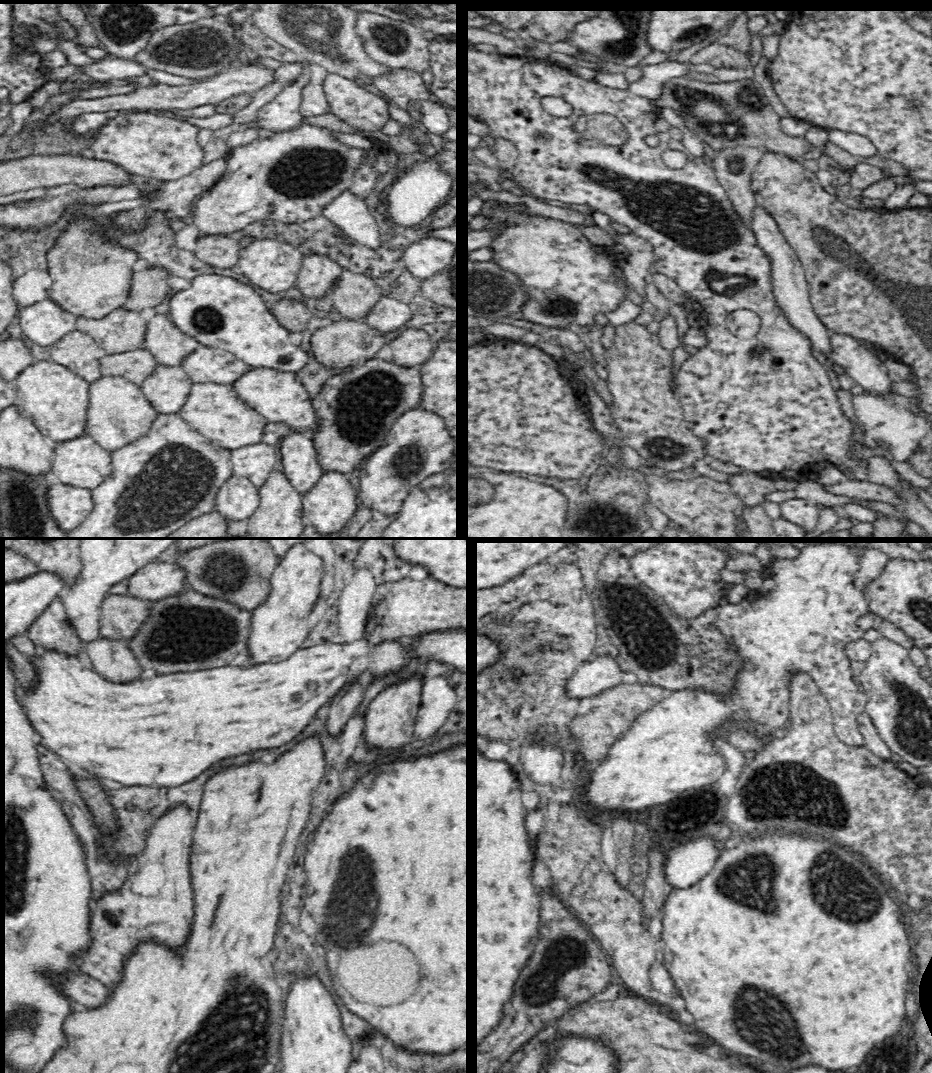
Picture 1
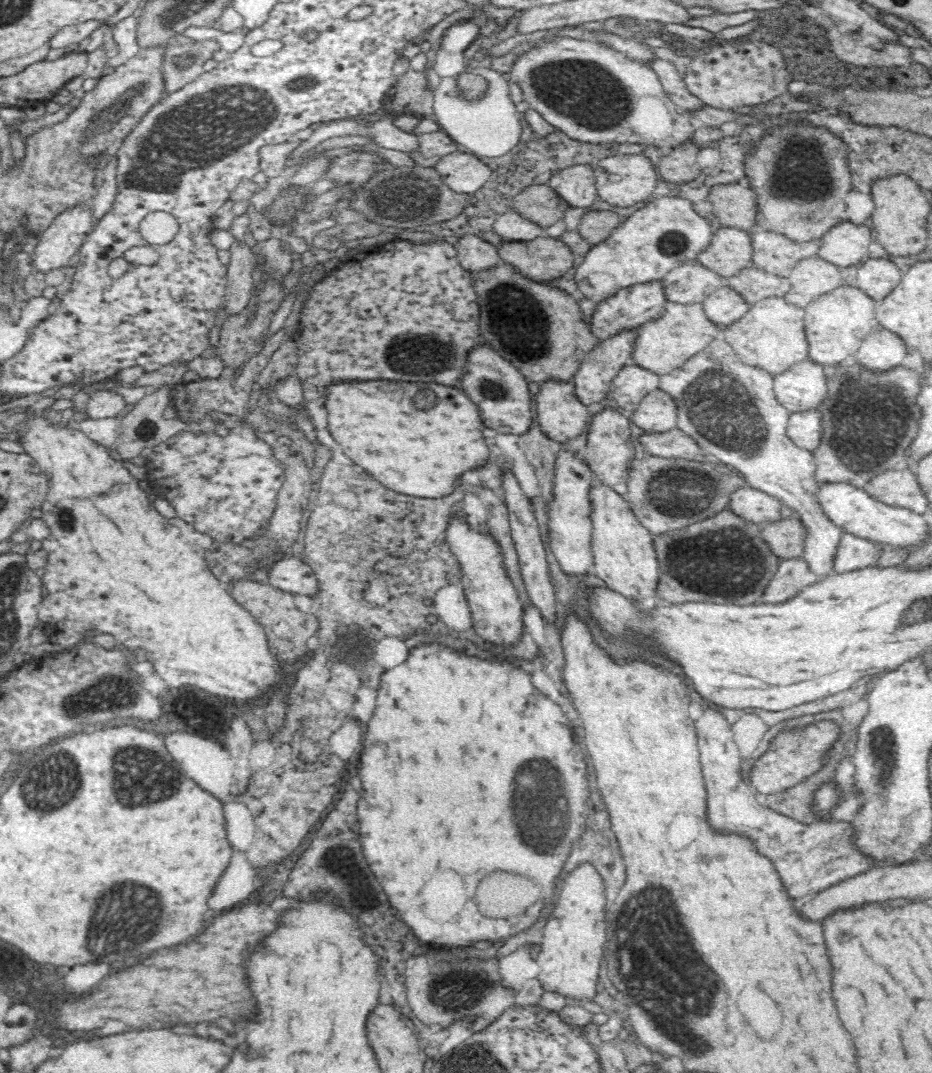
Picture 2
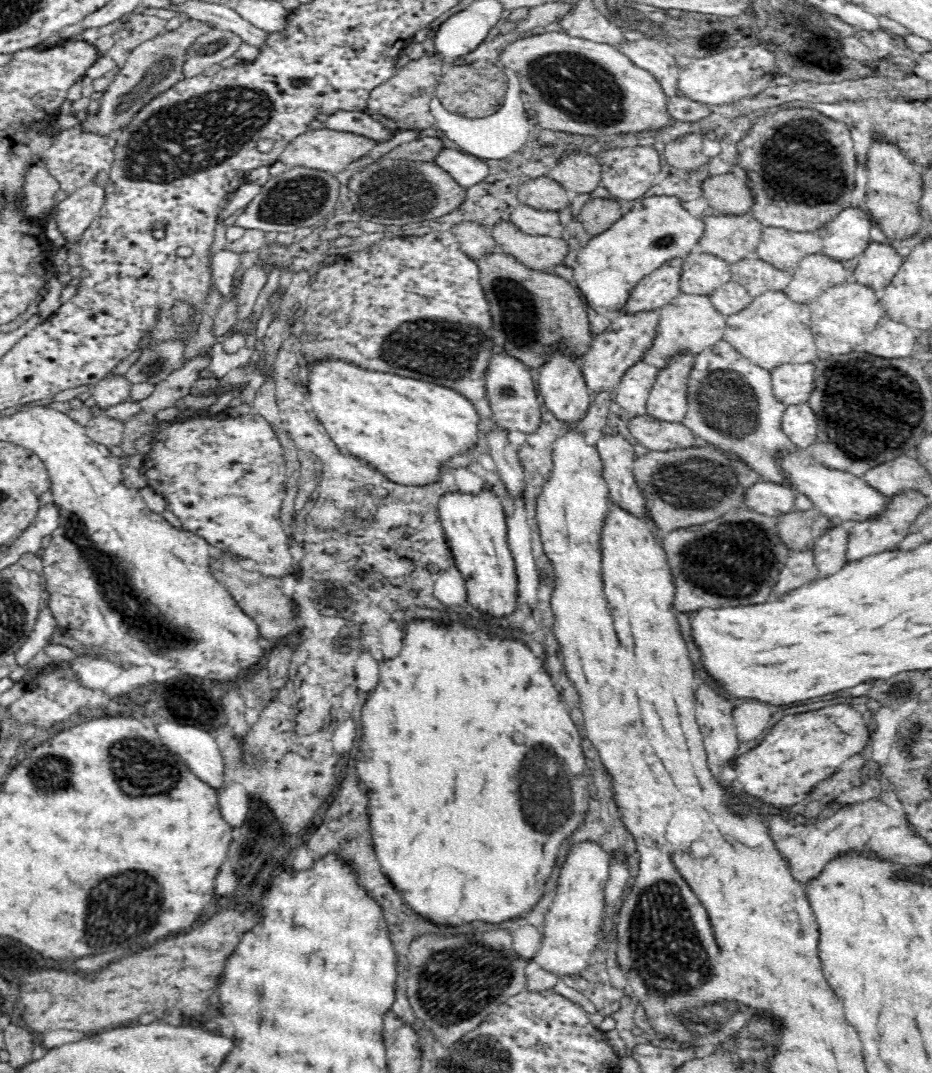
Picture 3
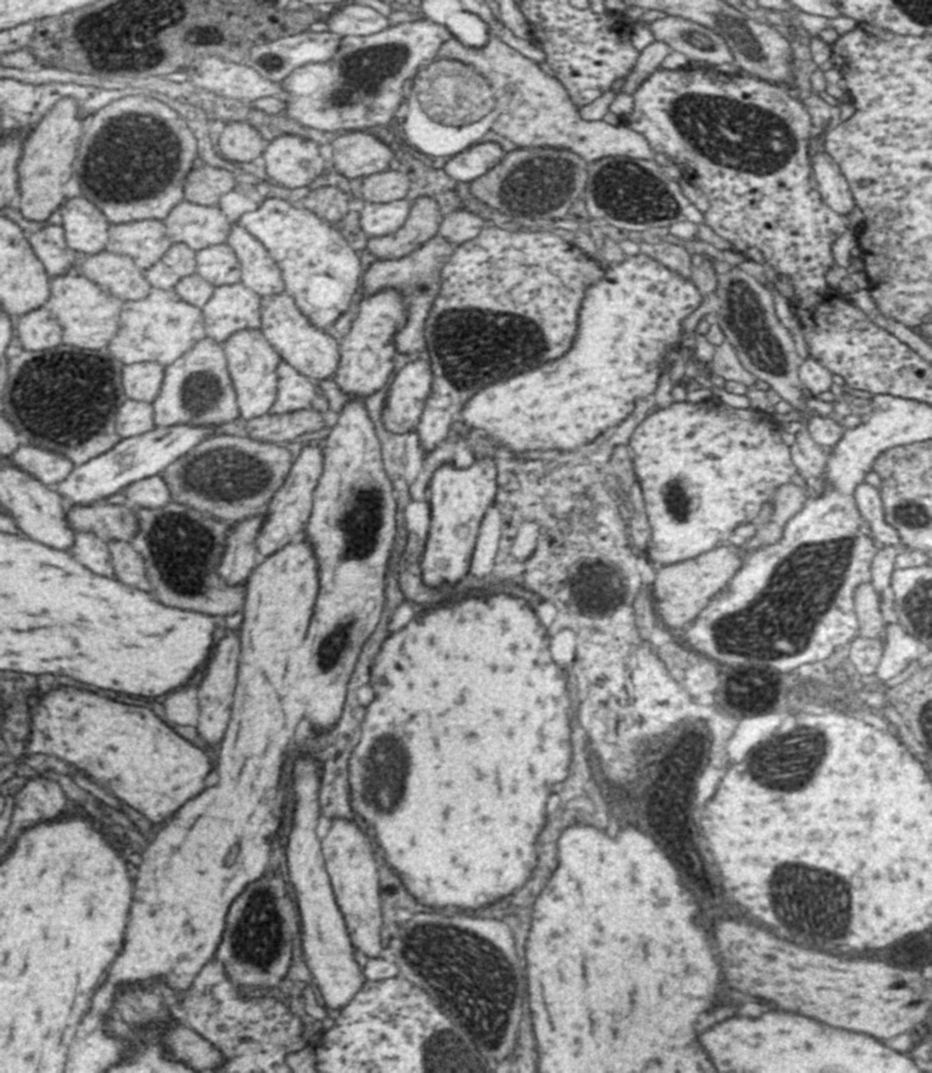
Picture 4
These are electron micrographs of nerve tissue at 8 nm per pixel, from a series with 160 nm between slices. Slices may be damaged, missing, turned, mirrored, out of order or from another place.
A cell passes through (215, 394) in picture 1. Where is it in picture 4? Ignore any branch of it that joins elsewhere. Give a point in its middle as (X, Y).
(234, 307)

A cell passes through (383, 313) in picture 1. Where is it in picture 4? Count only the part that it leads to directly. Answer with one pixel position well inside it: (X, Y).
(376, 219)

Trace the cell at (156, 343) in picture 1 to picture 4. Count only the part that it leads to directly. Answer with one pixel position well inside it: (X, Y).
(200, 227)

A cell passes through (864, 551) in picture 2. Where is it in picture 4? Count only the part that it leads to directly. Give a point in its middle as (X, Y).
(39, 511)

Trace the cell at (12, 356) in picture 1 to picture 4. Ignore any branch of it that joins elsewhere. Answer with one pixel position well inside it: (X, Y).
(49, 241)

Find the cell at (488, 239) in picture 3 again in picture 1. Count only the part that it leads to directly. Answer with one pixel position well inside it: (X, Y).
(415, 345)

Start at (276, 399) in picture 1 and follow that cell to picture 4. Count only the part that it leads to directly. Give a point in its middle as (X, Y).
(260, 272)

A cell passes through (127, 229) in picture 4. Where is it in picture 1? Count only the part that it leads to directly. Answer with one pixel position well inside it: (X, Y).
(122, 331)

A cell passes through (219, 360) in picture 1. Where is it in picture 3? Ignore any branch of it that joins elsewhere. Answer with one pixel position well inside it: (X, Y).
(701, 273)

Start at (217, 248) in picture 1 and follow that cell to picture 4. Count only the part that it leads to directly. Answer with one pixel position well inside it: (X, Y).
(239, 141)

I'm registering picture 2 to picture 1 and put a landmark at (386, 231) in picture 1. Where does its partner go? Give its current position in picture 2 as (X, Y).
(505, 153)

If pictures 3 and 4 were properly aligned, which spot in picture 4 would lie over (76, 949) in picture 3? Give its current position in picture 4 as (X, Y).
(855, 949)

